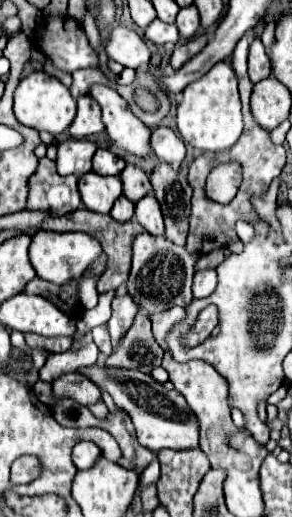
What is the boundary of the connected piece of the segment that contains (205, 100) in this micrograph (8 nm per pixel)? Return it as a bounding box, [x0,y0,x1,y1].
[176,63,242,153]

